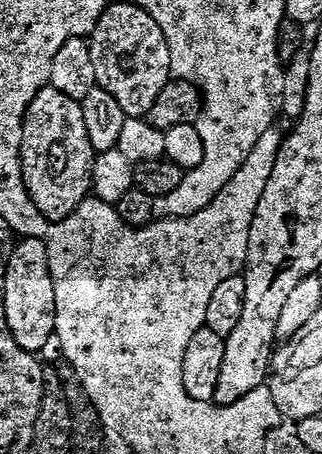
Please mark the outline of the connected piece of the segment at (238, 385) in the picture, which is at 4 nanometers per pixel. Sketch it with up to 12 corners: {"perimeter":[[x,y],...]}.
{"perimeter":[[240,309],[225,336],[214,403],[263,386],[278,323]]}

